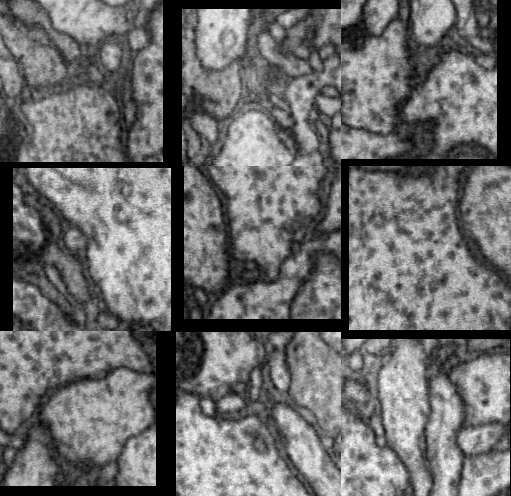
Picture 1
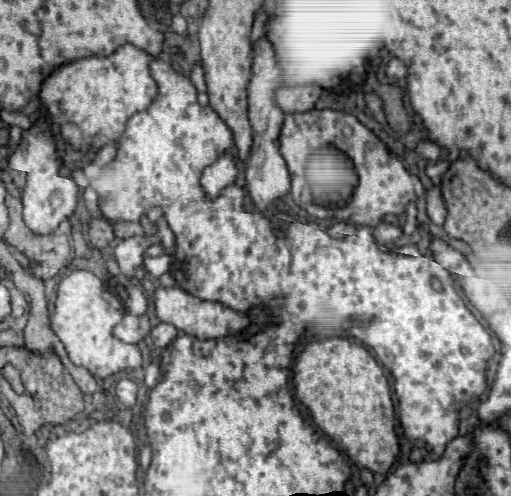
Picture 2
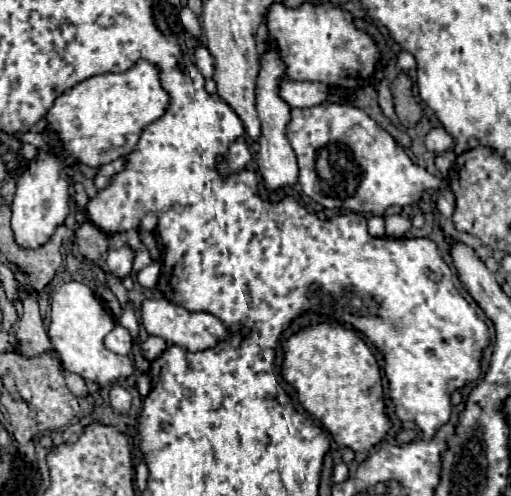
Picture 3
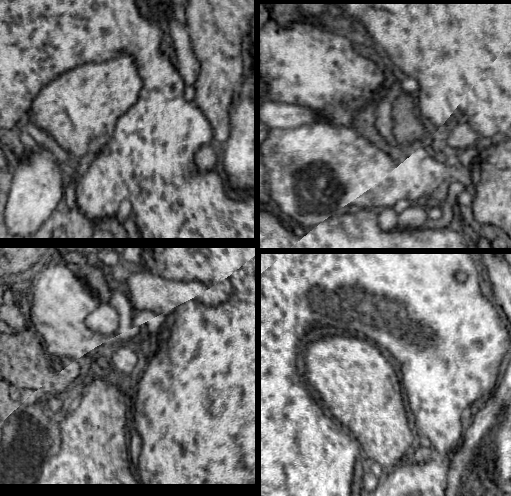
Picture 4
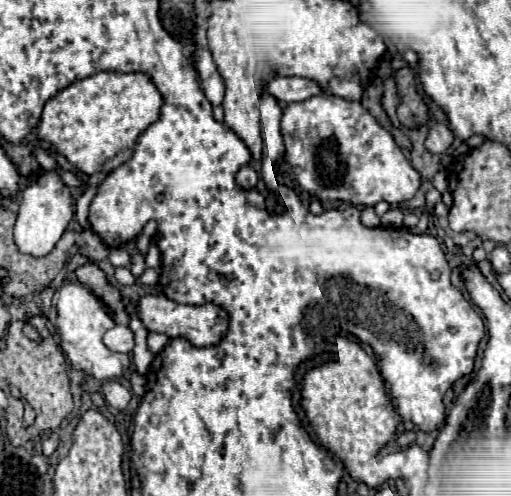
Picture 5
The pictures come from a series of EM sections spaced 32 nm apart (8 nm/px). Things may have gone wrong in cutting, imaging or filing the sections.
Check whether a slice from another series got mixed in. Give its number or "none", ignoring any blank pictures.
none

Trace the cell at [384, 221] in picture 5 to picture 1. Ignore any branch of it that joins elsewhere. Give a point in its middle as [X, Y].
[231, 403]

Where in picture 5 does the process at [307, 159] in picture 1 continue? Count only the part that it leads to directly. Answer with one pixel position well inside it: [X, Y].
[120, 339]

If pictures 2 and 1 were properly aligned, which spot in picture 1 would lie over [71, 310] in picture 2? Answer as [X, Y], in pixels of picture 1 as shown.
[242, 150]

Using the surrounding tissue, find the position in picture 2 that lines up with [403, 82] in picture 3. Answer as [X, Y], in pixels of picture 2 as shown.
[395, 89]

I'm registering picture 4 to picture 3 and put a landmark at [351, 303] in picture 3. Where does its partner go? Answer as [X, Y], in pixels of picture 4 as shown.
[360, 310]

